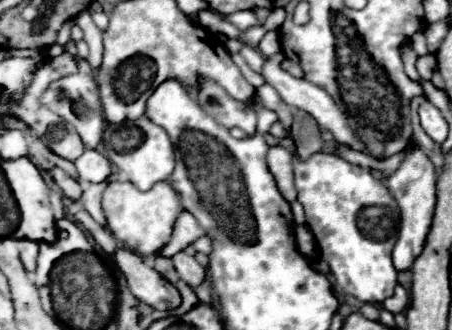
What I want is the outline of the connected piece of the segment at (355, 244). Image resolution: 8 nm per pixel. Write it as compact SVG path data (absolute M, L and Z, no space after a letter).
M315 153L307 161L301 161L295 155L295 187L297 201L303 205L307 215L307 227L315 237L321 259L325 259L335 277L335 287L363 303L381 305L393 295L397 285L397 269L391 261L395 239L371 241L363 237L357 227L357 213L367 205L387 205L395 209L397 203L391 197L391 191L375 179L369 169L331 153Z

